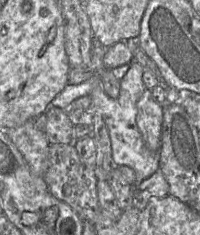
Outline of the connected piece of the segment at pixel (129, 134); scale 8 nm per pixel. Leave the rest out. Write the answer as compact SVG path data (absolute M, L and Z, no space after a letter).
M133 60L126 75L120 80L120 94L115 99L106 94L100 76L95 75L83 83L77 85L68 84L51 102L52 106L67 110L74 100L89 96L91 98L90 112L100 114L107 125L114 164L132 168L136 175L135 184L140 184L146 178L151 177L158 171L160 166L160 150L153 151L145 145L136 123L137 103L146 90L142 79L144 70L145 68L141 64Z

